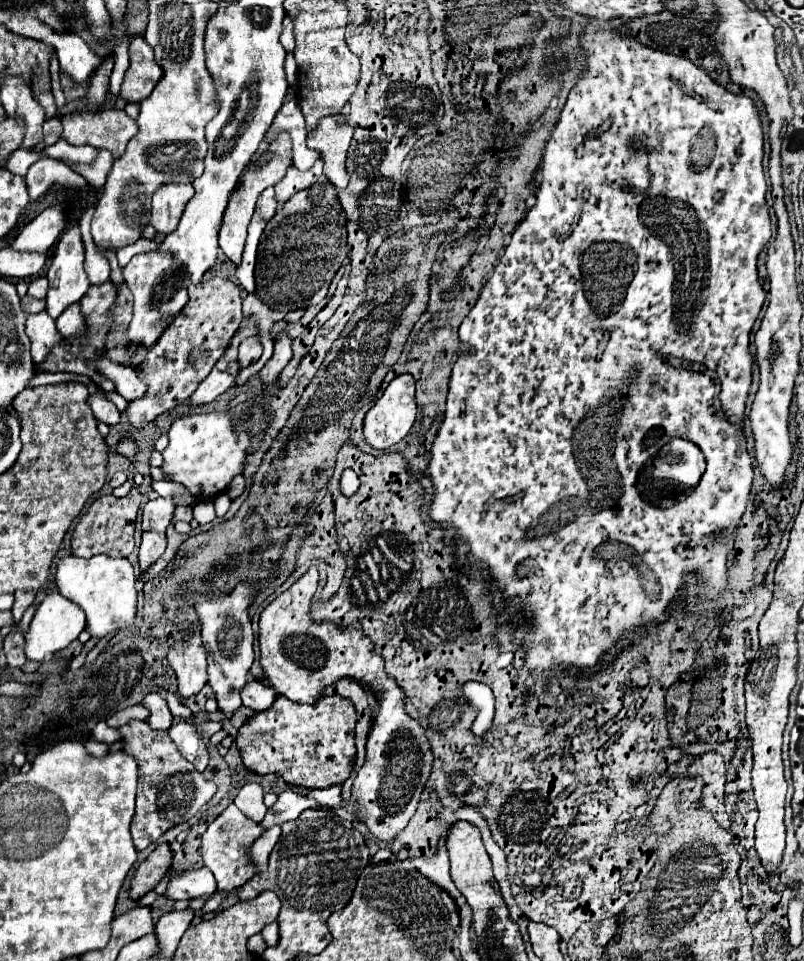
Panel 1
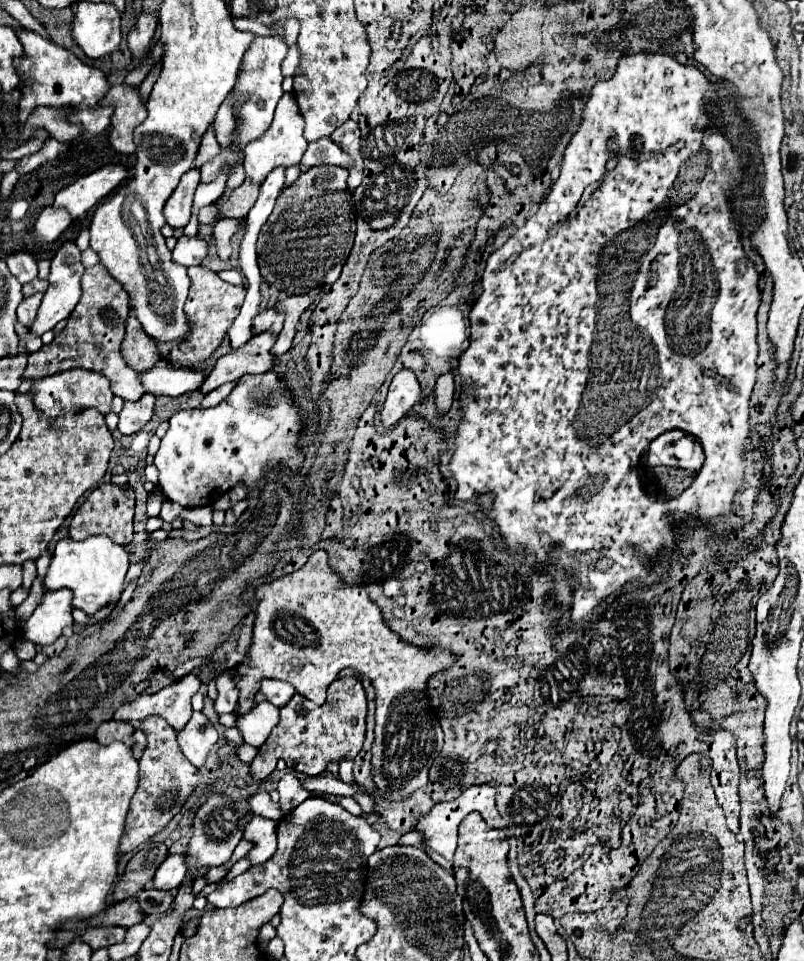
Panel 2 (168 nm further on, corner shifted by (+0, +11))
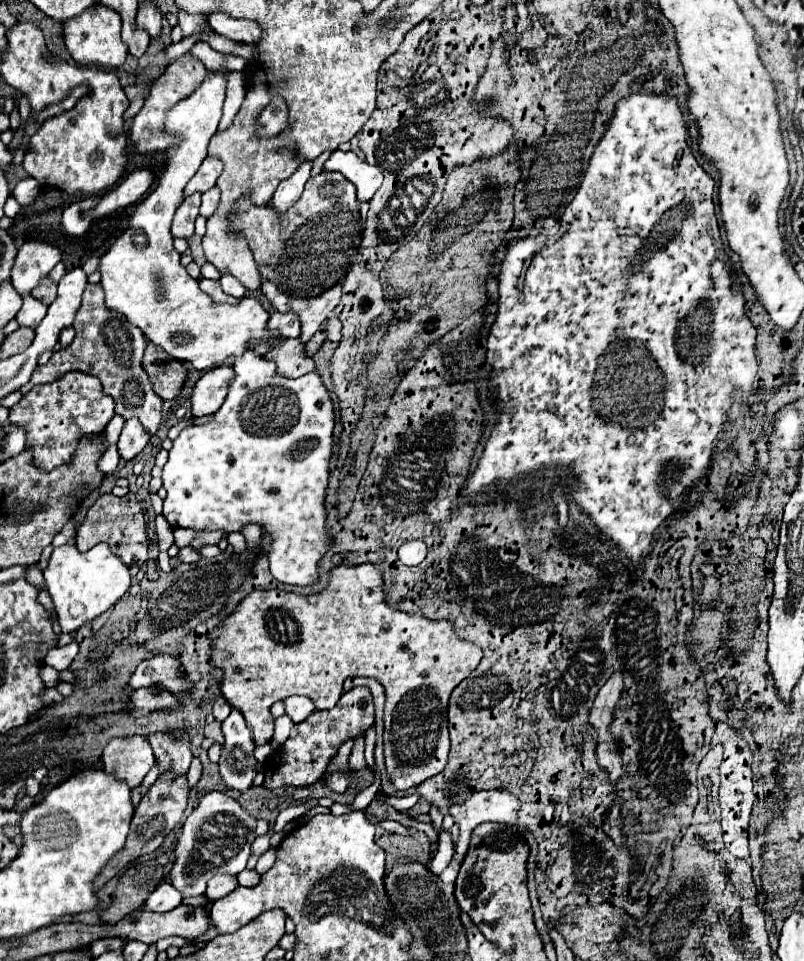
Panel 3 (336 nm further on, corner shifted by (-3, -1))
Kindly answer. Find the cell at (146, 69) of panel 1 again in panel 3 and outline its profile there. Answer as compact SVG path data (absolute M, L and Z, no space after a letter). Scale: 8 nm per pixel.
M143 1L139 5L139 11L137 11L137 27L145 29L151 39L155 39L155 37L161 35L161 21L163 21L163 17L161 17L159 9L151 1Z

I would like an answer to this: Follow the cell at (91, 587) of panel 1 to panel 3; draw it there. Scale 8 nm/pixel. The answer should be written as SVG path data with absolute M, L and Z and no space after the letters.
M73 543L53 549L49 567L43 575L63 633L71 633L105 613L125 595L125 591L131 585L129 567L123 565L123 561L119 561L119 557L115 557L111 549L103 543L95 545L87 553L79 553Z

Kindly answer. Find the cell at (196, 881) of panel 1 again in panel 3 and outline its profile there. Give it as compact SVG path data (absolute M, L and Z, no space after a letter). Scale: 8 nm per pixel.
M163 881L153 893L151 897L143 903L141 909L149 909L155 913L165 913L175 909L181 903L181 893L171 885L171 881Z

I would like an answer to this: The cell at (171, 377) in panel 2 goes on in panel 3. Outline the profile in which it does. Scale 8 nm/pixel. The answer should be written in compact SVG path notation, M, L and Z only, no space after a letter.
M225 363L221 367L209 369L193 387L191 391L191 411L193 417L203 417L215 413L227 395L227 385L231 381L231 365Z

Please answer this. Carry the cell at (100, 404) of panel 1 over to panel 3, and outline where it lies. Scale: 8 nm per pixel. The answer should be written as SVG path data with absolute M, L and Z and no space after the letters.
M73 371L55 383L39 385L31 389L31 393L23 395L19 405L11 407L11 423L27 429L27 447L33 449L33 463L45 471L51 471L63 463L69 463L79 439L87 433L101 433L113 413L115 403L101 391L99 379Z

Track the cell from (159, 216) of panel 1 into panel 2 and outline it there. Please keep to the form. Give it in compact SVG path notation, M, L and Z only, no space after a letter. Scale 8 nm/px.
M190 169L188 173L182 175L180 185L176 187L176 191L172 193L172 197L166 201L164 207L164 217L168 221L170 227L174 229L184 229L190 221L192 215L192 199L194 199L194 191L200 183L200 171L198 169Z

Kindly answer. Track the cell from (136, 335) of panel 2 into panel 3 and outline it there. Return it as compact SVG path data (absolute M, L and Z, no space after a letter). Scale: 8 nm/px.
M147 343L145 347L143 369L147 371L149 381L161 399L175 399L183 387L183 381L187 379L187 369L183 363L169 357L153 343Z

